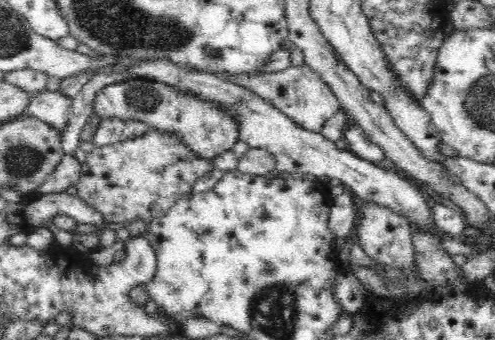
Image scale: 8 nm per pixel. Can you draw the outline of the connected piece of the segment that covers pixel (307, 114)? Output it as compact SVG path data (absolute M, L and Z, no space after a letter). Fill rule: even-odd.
M305 63L292 65L280 72L270 72L253 78L222 78L251 89L256 95L270 101L281 112L286 113L297 124L314 132L320 133L323 123L330 117L337 115L342 109L342 105L334 95L330 85L324 81L319 72Z

